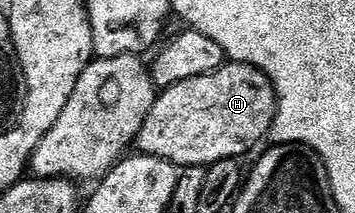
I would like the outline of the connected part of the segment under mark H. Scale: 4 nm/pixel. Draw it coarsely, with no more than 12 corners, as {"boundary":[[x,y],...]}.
{"boundary":[[228,61],[156,97],[138,153],[239,160],[270,135],[263,70]]}

